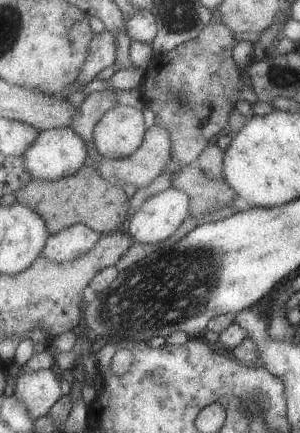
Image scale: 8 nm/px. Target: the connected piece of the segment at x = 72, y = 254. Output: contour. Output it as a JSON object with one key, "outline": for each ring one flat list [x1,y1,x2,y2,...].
{"outline":[[76,224,50,236,44,251,46,257,56,262,72,262,92,251,104,234,84,224]]}

